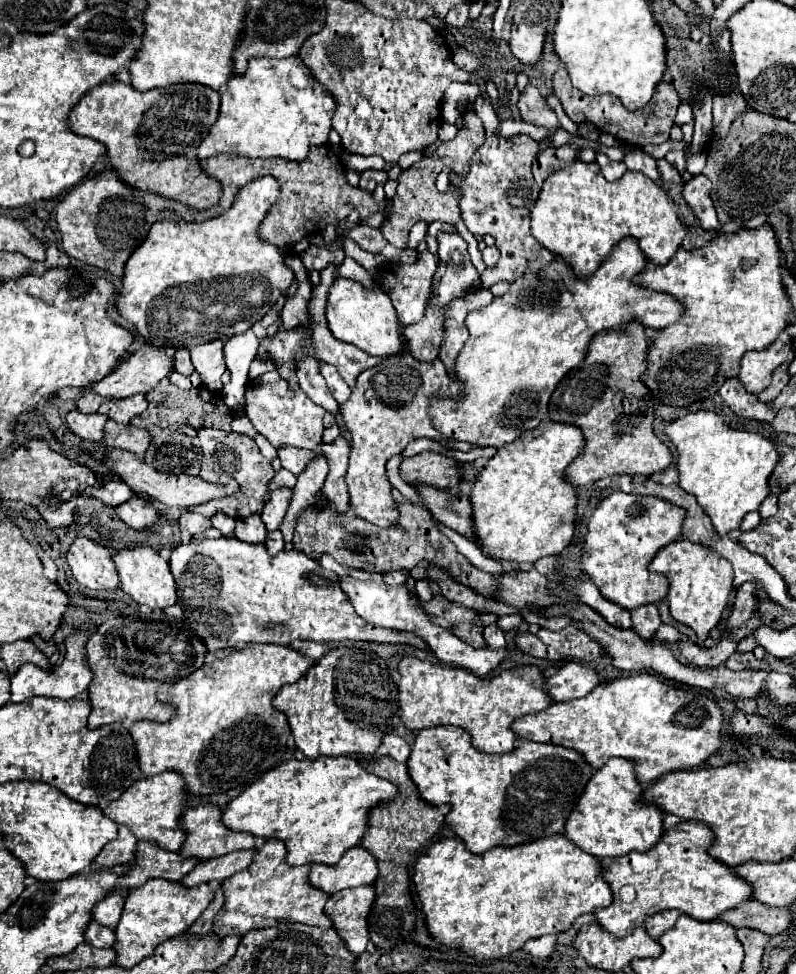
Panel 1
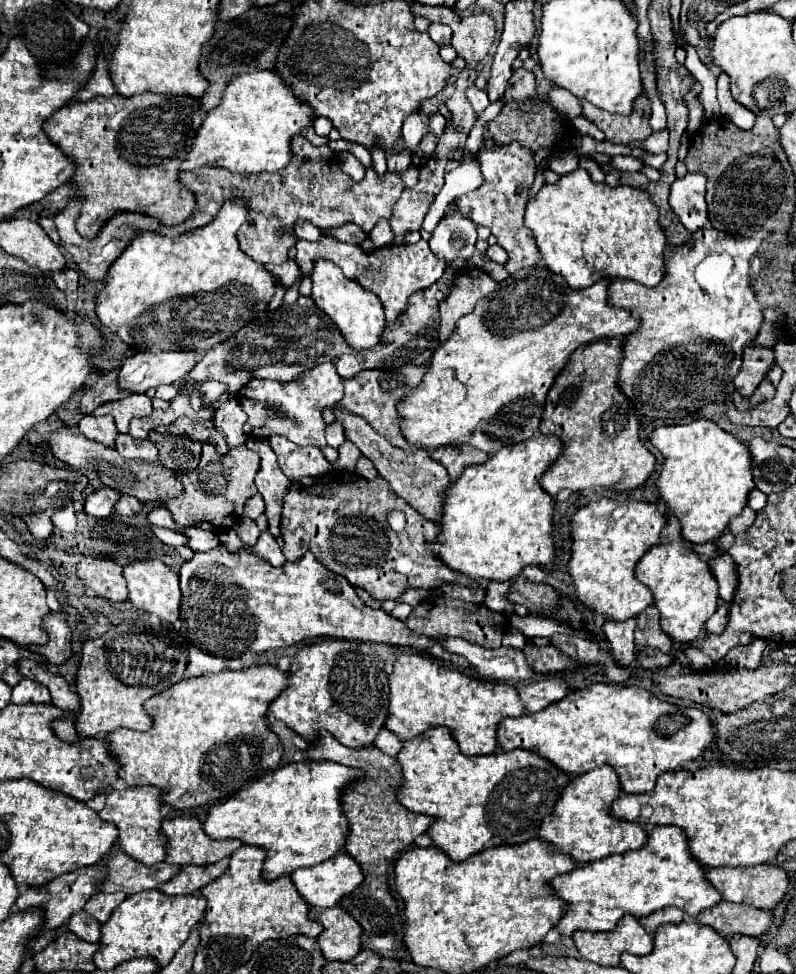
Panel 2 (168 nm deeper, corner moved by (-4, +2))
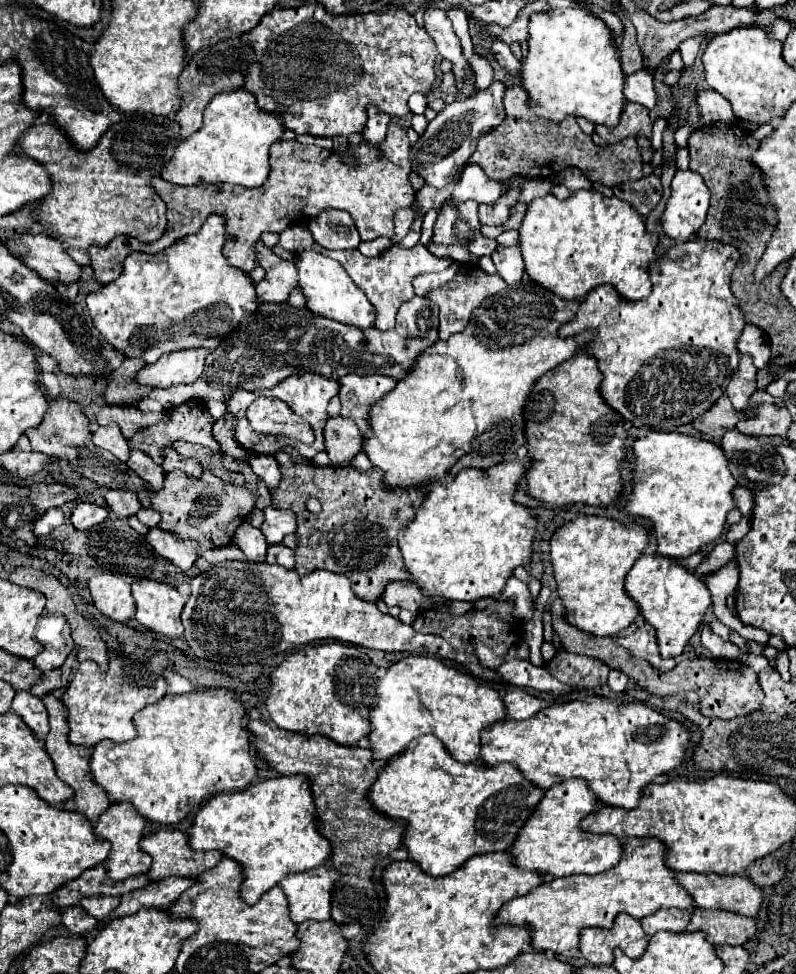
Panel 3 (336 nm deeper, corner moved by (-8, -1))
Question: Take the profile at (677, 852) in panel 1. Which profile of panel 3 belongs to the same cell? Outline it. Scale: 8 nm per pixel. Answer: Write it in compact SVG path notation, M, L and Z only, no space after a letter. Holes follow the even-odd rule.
M630 837L624 843L624 857L620 863L596 875L570 875L556 877L530 893L502 905L498 923L530 925L532 945L542 951L562 953L578 947L578 935L586 927L612 927L618 913L628 913L642 919L662 907L678 907L694 911L694 897L686 893L666 863L666 845L656 837Z

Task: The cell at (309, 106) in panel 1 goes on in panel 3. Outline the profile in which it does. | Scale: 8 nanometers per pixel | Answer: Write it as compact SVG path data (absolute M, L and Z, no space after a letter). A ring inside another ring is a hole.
M246 89L218 93L204 111L204 127L178 145L162 177L178 185L196 185L202 181L260 187L270 175L270 147L282 139L284 131L278 115L258 109L254 93Z

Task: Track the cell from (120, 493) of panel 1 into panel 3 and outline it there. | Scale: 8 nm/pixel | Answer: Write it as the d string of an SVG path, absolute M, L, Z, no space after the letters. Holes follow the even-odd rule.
M78 503L78 507L72 513L72 525L76 529L90 529L94 525L100 525L108 517L108 509L96 503Z

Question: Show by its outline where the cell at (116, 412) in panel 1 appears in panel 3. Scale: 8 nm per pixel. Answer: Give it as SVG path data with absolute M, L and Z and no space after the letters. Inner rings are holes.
M104 407L96 415L96 421L100 425L108 425L112 421L118 423L122 435L130 439L140 427L156 425L158 421L162 421L162 413L144 413L138 407Z

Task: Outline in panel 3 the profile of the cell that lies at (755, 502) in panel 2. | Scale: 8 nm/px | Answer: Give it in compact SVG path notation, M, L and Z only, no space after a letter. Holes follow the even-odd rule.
M736 487L734 489L734 499L736 499L736 507L740 509L740 513L744 517L750 517L750 513L754 511L754 493L746 487Z

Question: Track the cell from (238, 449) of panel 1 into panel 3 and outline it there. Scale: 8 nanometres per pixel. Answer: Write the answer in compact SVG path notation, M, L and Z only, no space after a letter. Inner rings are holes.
M182 471L166 473L164 487L152 495L152 509L162 513L158 523L160 529L172 531L184 539L194 539L200 543L200 549L224 547L232 541L240 523L246 521L254 509L258 493L248 489L248 485L234 485L224 481L212 471L204 471L200 479L186 477Z

